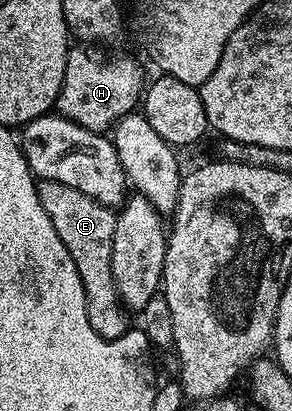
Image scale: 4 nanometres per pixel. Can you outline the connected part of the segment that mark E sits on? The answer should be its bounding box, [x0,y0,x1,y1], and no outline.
[37,180,129,340]

